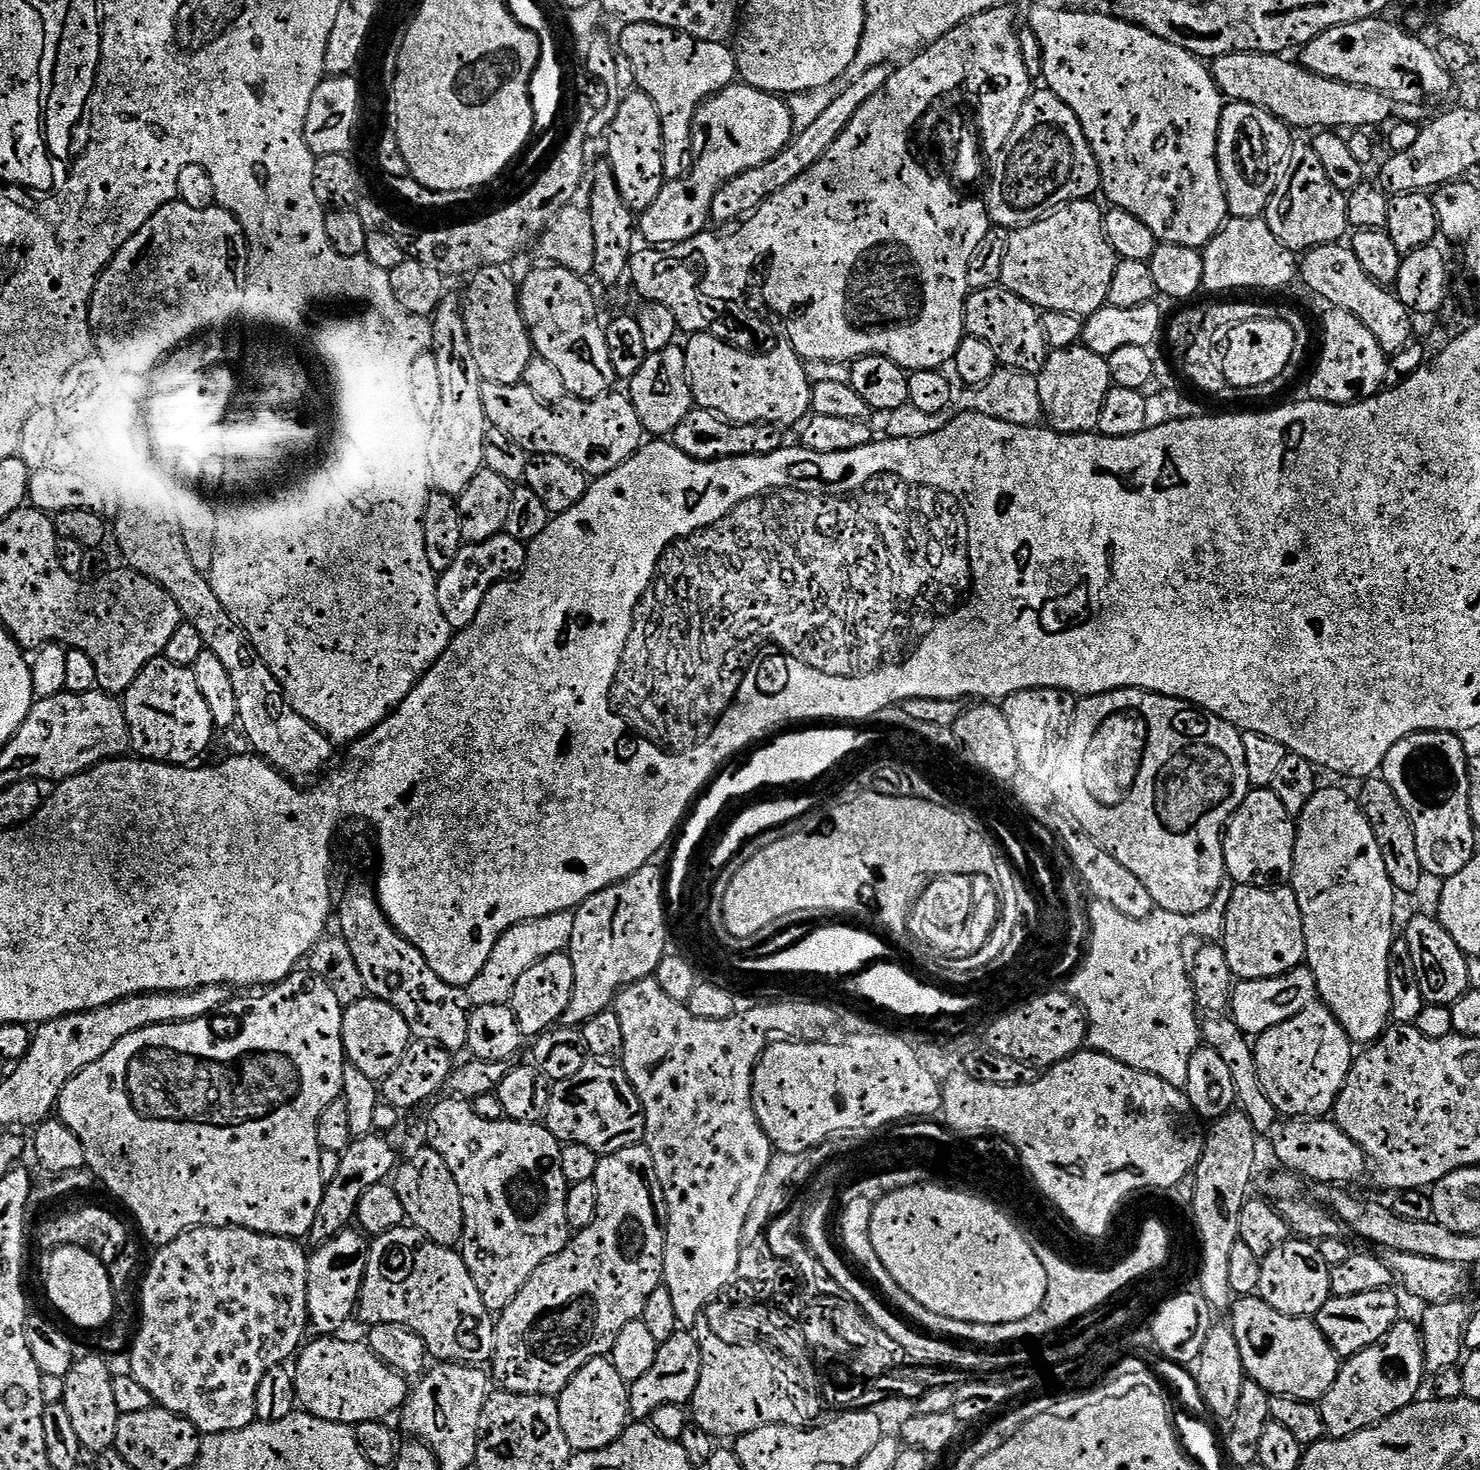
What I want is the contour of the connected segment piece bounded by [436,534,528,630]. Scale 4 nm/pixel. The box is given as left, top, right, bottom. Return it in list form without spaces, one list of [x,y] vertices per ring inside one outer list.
[[[501,534],[490,538],[486,542],[478,542],[477,544],[465,544],[458,550],[458,558],[454,558],[454,562],[446,569],[439,573],[436,589],[438,590],[438,606],[442,606],[442,614],[446,614],[446,622],[450,622],[453,630],[459,630],[470,626],[470,622],[474,622],[474,618],[478,618],[478,610],[482,610],[482,602],[486,598],[486,594],[491,588],[499,584],[502,580],[515,577],[523,572],[525,564],[528,562],[528,549],[521,540]]]

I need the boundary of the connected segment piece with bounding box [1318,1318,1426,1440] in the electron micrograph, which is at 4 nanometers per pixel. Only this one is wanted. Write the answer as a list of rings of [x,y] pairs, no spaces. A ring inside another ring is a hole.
[[[1401,1318],[1379,1344],[1362,1350],[1357,1356],[1349,1356],[1341,1363],[1334,1386],[1330,1386],[1318,1404],[1325,1433],[1329,1437],[1345,1440],[1347,1436],[1376,1427],[1395,1412],[1417,1403],[1424,1376],[1424,1345],[1419,1327],[1407,1318]]]

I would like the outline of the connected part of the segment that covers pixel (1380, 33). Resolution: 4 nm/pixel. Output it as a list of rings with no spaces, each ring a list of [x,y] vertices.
[[[1373,18],[1362,22],[1350,22],[1346,26],[1334,26],[1318,34],[1318,38],[1314,38],[1309,44],[1299,49],[1298,60],[1306,70],[1322,78],[1373,88],[1392,97],[1396,102],[1420,102],[1425,99],[1423,96],[1446,95],[1452,88],[1453,73],[1448,72],[1446,66],[1442,66],[1436,49],[1431,43],[1423,44],[1416,34],[1401,28],[1396,24],[1391,24],[1388,18]]]

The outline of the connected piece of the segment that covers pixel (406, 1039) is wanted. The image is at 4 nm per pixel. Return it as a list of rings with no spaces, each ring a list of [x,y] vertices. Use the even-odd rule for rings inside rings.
[[[365,998],[347,1005],[342,1022],[342,1042],[347,1063],[353,1068],[362,1070],[366,1078],[383,1082],[388,1075],[402,1062],[402,1054],[406,1054],[408,1045],[414,1037],[410,1026],[406,1026],[406,1018],[381,1000]]]

